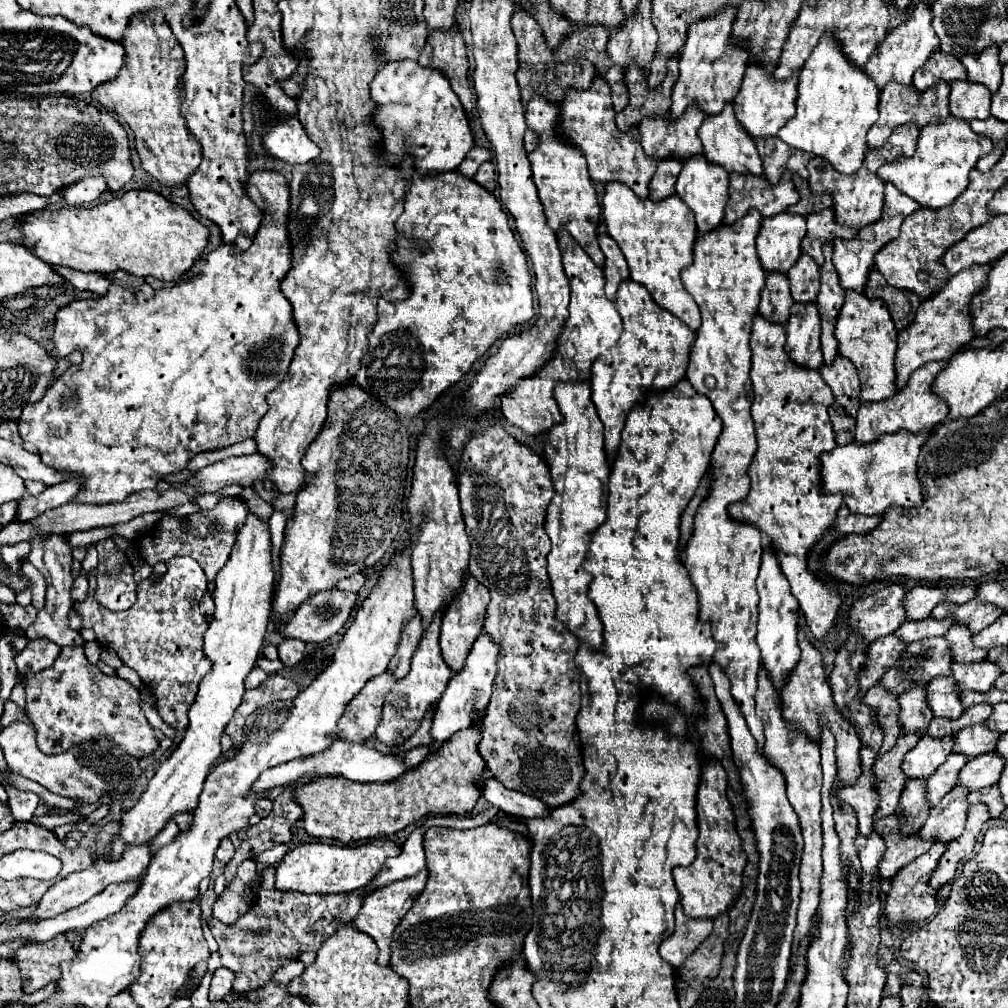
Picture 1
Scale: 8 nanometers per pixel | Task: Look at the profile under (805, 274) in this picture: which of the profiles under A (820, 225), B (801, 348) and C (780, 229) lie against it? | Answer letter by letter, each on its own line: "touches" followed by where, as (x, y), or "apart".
A: touches (812, 257)
B: touches (804, 302)
C: touches (795, 263)

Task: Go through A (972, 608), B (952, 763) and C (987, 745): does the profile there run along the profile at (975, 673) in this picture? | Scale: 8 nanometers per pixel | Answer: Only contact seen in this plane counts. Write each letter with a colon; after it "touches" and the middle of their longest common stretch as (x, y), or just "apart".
A: apart
B: apart
C: apart

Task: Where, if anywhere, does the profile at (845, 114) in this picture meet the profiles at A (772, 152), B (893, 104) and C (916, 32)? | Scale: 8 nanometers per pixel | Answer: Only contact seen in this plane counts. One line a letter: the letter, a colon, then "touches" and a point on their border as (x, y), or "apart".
A: touches (795, 147)
B: touches (876, 120)
C: touches (872, 78)

